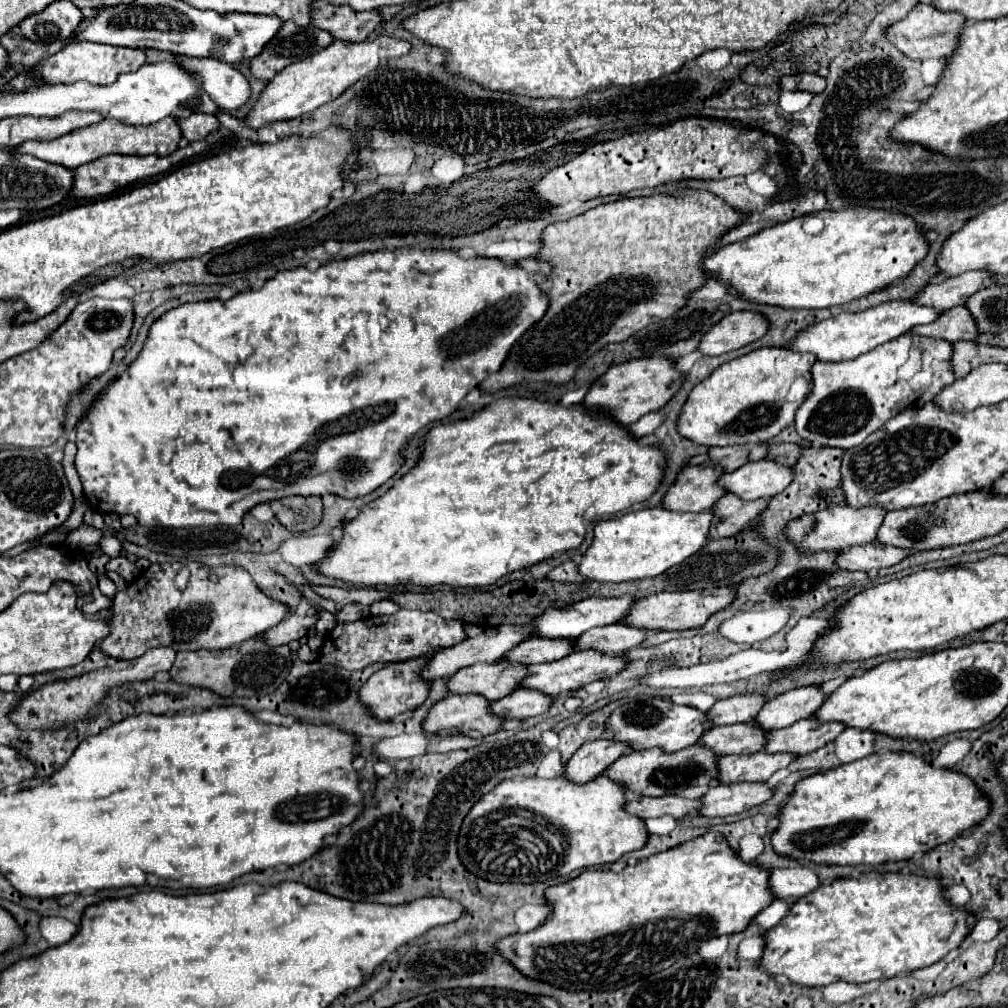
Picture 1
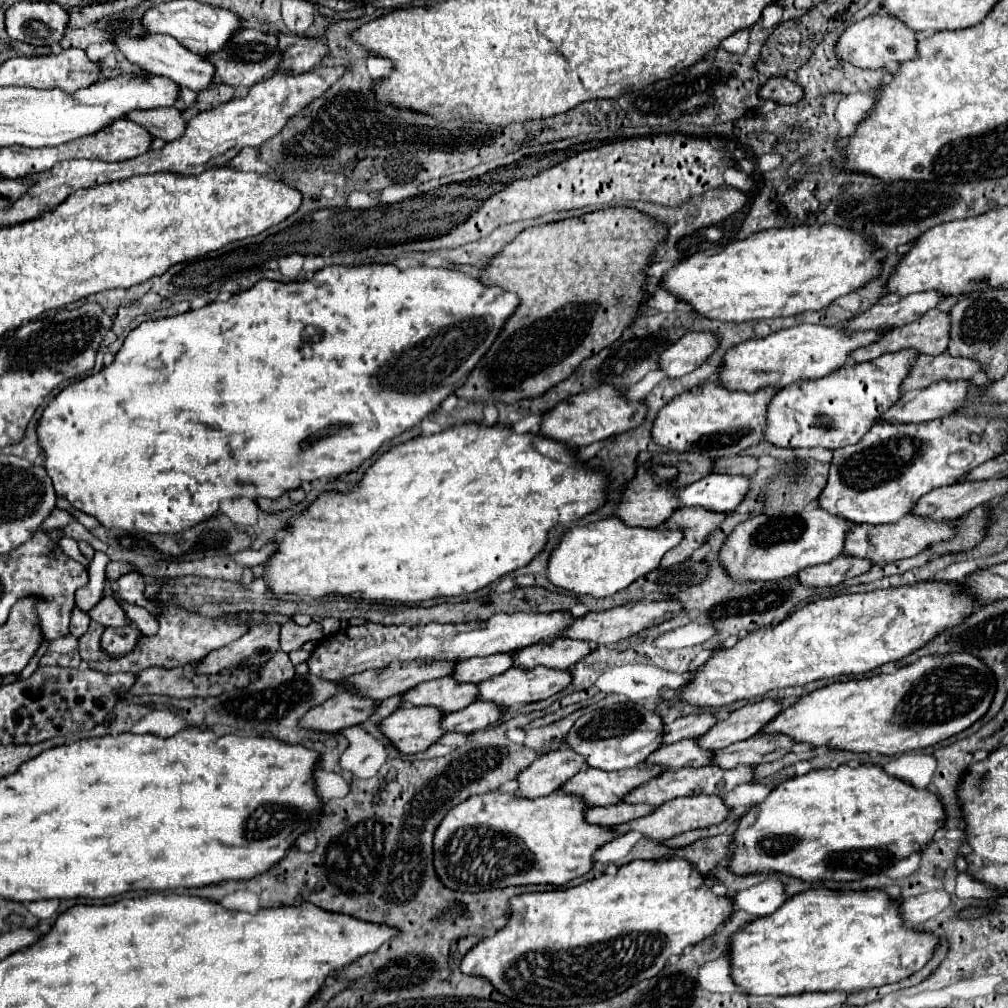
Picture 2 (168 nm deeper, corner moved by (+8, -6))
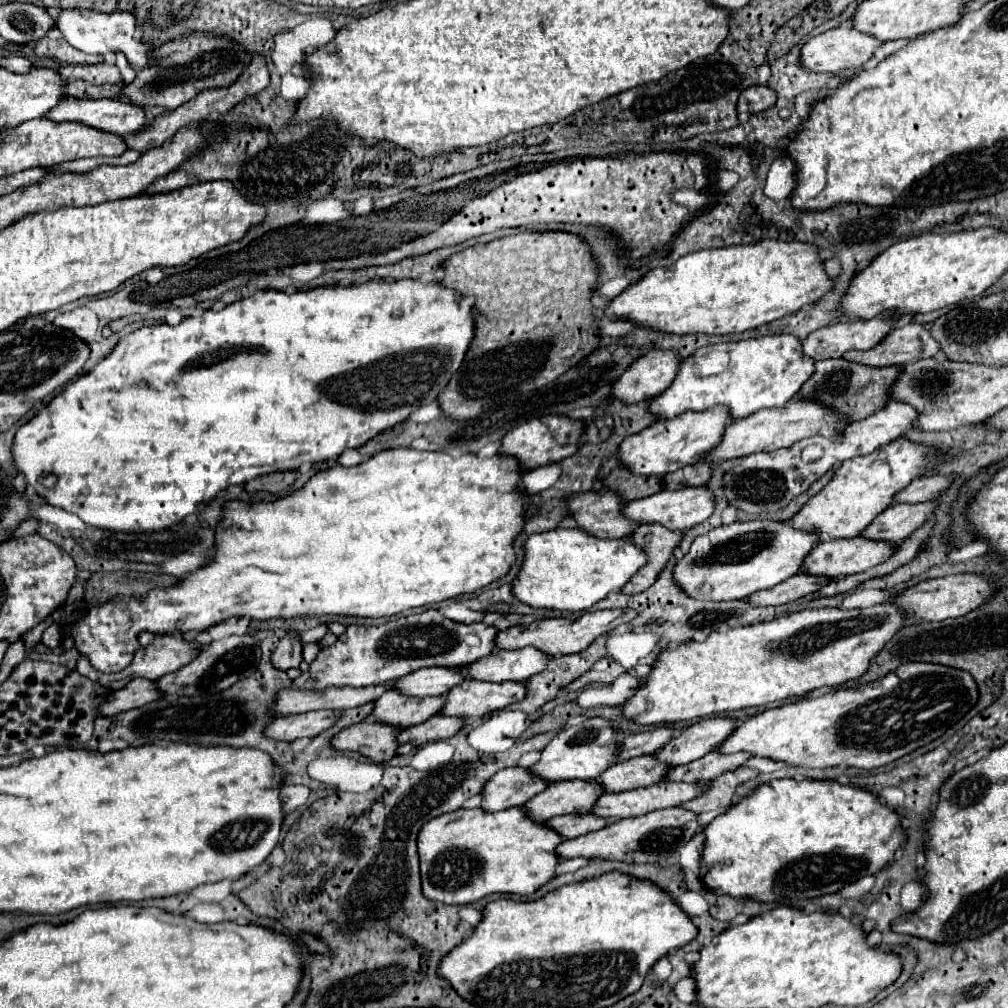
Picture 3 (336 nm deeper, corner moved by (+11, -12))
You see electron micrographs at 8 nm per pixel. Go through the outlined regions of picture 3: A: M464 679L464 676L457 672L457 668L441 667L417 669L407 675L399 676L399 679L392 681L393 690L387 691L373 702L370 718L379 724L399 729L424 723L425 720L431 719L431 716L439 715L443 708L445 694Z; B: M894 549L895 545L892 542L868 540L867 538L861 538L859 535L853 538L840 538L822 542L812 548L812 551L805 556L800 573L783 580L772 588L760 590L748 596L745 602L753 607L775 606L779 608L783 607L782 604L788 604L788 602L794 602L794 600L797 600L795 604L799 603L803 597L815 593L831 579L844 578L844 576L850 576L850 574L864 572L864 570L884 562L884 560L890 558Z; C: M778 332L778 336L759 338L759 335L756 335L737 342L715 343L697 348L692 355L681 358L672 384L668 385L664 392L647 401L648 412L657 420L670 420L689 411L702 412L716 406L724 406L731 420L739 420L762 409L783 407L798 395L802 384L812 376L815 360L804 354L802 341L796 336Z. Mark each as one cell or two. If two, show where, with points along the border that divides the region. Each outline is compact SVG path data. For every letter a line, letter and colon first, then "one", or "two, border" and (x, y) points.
A: two, border (393, 690), (395, 689), (411, 696), (444, 696)
B: two, border (801, 571), (815, 575), (829, 579)
C: one

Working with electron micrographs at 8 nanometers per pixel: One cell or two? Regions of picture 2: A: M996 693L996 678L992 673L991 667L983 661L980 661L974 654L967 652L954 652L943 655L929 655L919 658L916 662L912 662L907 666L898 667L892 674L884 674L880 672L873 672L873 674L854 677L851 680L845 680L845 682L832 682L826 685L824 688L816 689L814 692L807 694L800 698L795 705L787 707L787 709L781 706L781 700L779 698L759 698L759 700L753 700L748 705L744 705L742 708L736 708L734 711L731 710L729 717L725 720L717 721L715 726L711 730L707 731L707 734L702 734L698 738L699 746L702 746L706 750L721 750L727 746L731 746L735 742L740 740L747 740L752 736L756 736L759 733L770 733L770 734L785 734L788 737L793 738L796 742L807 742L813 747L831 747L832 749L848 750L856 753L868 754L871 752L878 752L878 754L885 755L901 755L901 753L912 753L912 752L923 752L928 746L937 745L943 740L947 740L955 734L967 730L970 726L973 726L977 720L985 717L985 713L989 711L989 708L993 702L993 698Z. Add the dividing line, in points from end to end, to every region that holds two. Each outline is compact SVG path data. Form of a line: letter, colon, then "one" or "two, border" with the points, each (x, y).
A: two, border (784, 709), (761, 730), (762, 732)

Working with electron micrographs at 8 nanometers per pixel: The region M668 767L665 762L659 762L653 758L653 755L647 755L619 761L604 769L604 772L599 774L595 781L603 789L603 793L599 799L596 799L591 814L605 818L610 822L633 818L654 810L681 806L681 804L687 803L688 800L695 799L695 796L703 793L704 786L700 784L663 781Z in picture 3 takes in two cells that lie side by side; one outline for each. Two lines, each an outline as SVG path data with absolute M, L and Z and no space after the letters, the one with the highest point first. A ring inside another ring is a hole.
M653 755L629 758L604 769L595 783L600 785L603 793L653 786L663 781L668 767L665 762L653 758Z
M661 781L659 784L647 786L642 788L635 788L633 790L626 790L616 793L602 793L599 799L596 799L594 806L592 806L591 814L600 818L605 818L608 821L621 820L624 818L633 818L648 814L654 810L661 810L663 808L673 808L687 803L688 800L695 799L695 796L703 793L704 786L696 784L688 784L686 782Z

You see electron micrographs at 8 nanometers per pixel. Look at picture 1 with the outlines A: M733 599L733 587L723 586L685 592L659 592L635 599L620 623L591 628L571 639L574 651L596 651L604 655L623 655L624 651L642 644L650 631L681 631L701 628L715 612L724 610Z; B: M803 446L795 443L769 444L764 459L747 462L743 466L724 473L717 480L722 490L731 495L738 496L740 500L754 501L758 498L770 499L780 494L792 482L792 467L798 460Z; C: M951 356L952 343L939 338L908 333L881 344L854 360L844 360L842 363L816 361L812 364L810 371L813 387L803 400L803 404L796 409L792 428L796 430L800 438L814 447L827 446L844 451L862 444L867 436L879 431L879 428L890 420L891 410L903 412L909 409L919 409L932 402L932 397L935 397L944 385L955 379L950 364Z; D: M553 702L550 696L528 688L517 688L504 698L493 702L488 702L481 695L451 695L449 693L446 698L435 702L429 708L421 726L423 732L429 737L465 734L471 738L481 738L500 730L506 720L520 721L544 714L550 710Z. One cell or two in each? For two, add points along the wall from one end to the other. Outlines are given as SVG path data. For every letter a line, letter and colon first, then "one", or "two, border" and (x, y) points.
A: two, border (620, 623), (641, 627), (649, 631)
B: two, border (764, 459), (771, 459), (774, 462), (791, 467)
C: one
D: two, border (490, 702), (487, 708), (504, 720)

